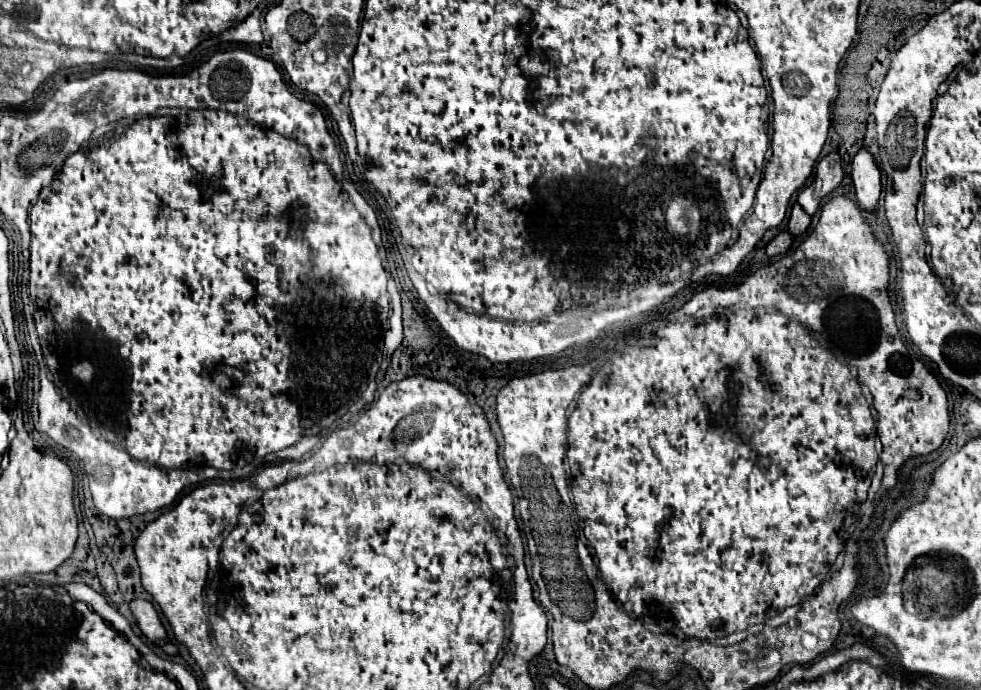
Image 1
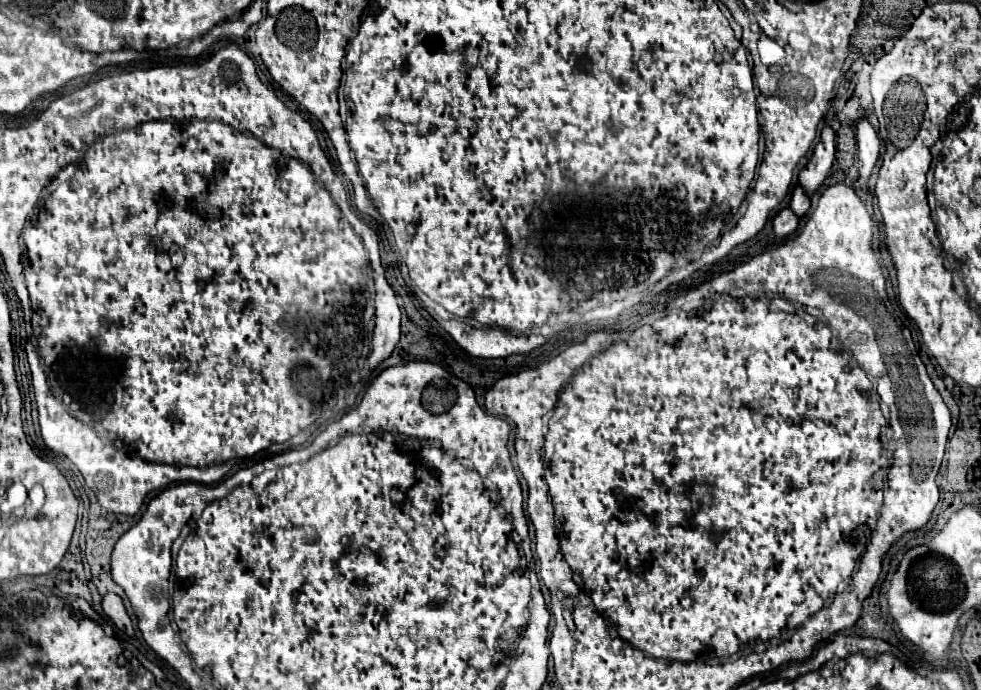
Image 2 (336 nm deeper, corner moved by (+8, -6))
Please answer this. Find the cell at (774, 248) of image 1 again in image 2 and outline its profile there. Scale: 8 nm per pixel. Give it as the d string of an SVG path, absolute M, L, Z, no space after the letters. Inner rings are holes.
M782 209L776 217L774 217L774 235L778 239L786 239L790 237L798 227L798 217L790 211L790 209Z

